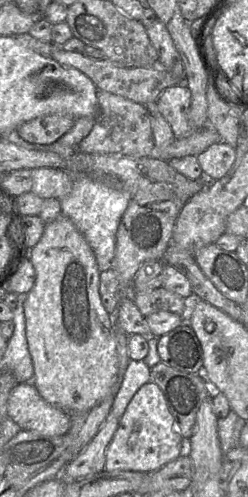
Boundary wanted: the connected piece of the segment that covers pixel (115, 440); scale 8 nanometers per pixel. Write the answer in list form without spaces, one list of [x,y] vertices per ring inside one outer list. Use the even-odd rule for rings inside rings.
[[[149,381],[138,389],[120,418],[118,428],[106,450],[105,469],[157,471],[181,455],[182,438],[163,392],[156,383]]]

